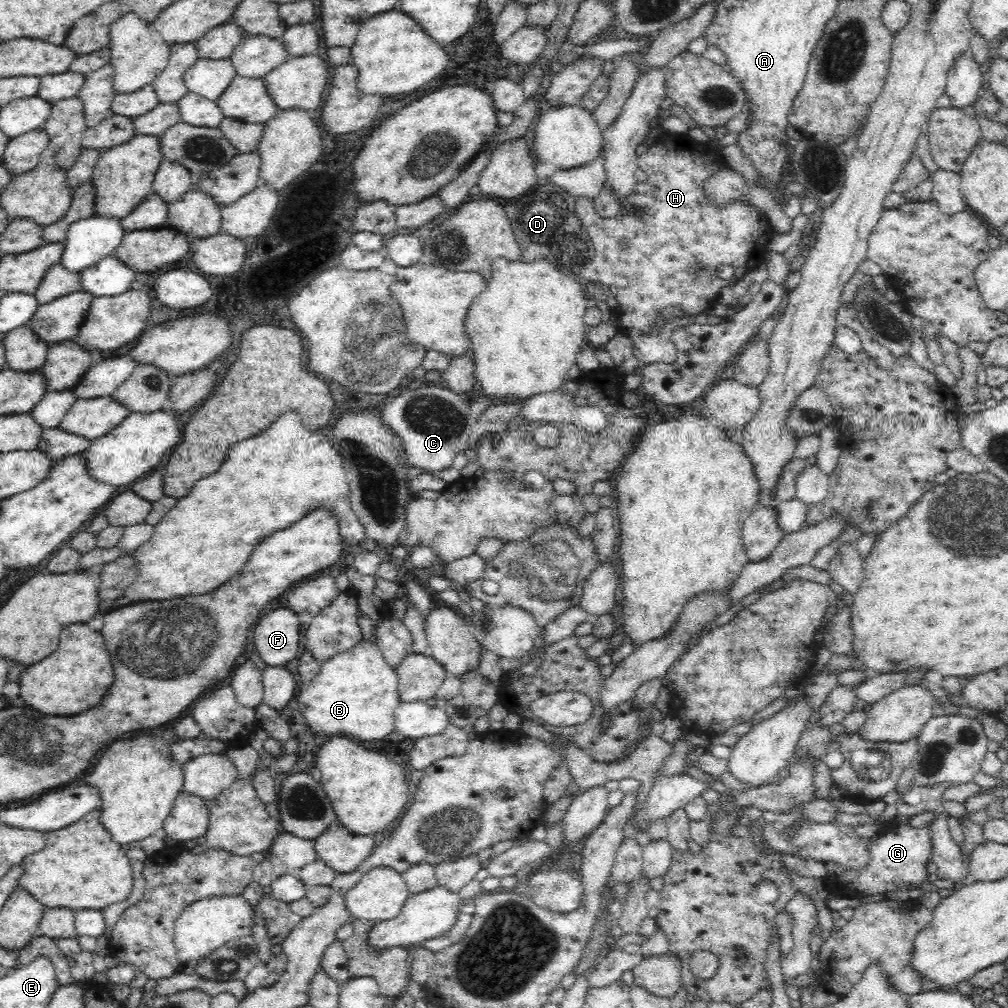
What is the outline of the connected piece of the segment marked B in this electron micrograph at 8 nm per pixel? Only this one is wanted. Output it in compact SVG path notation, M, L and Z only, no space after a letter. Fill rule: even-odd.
M374 638L328 657L318 674L306 686L299 687L297 695L299 710L314 732L352 732L342 736L362 742L392 738L394 710L402 702L398 673L377 649Z

